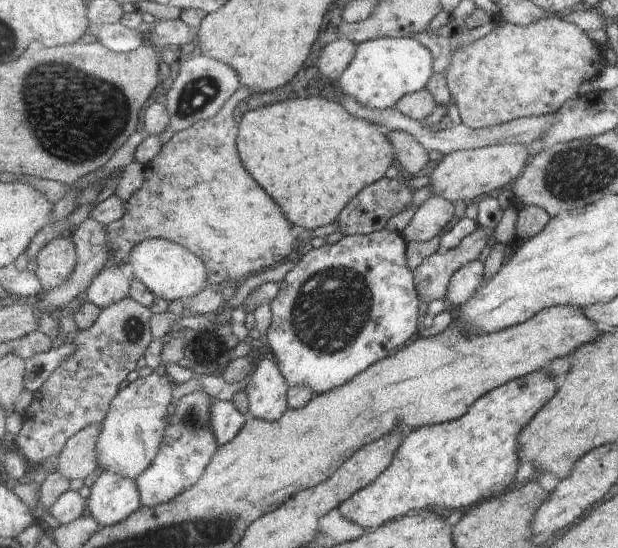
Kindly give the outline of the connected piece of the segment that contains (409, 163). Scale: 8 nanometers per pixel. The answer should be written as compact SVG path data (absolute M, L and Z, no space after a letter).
M399 130L388 134L397 154L397 165L406 176L417 177L424 173L425 168L431 164L429 151L415 136Z

